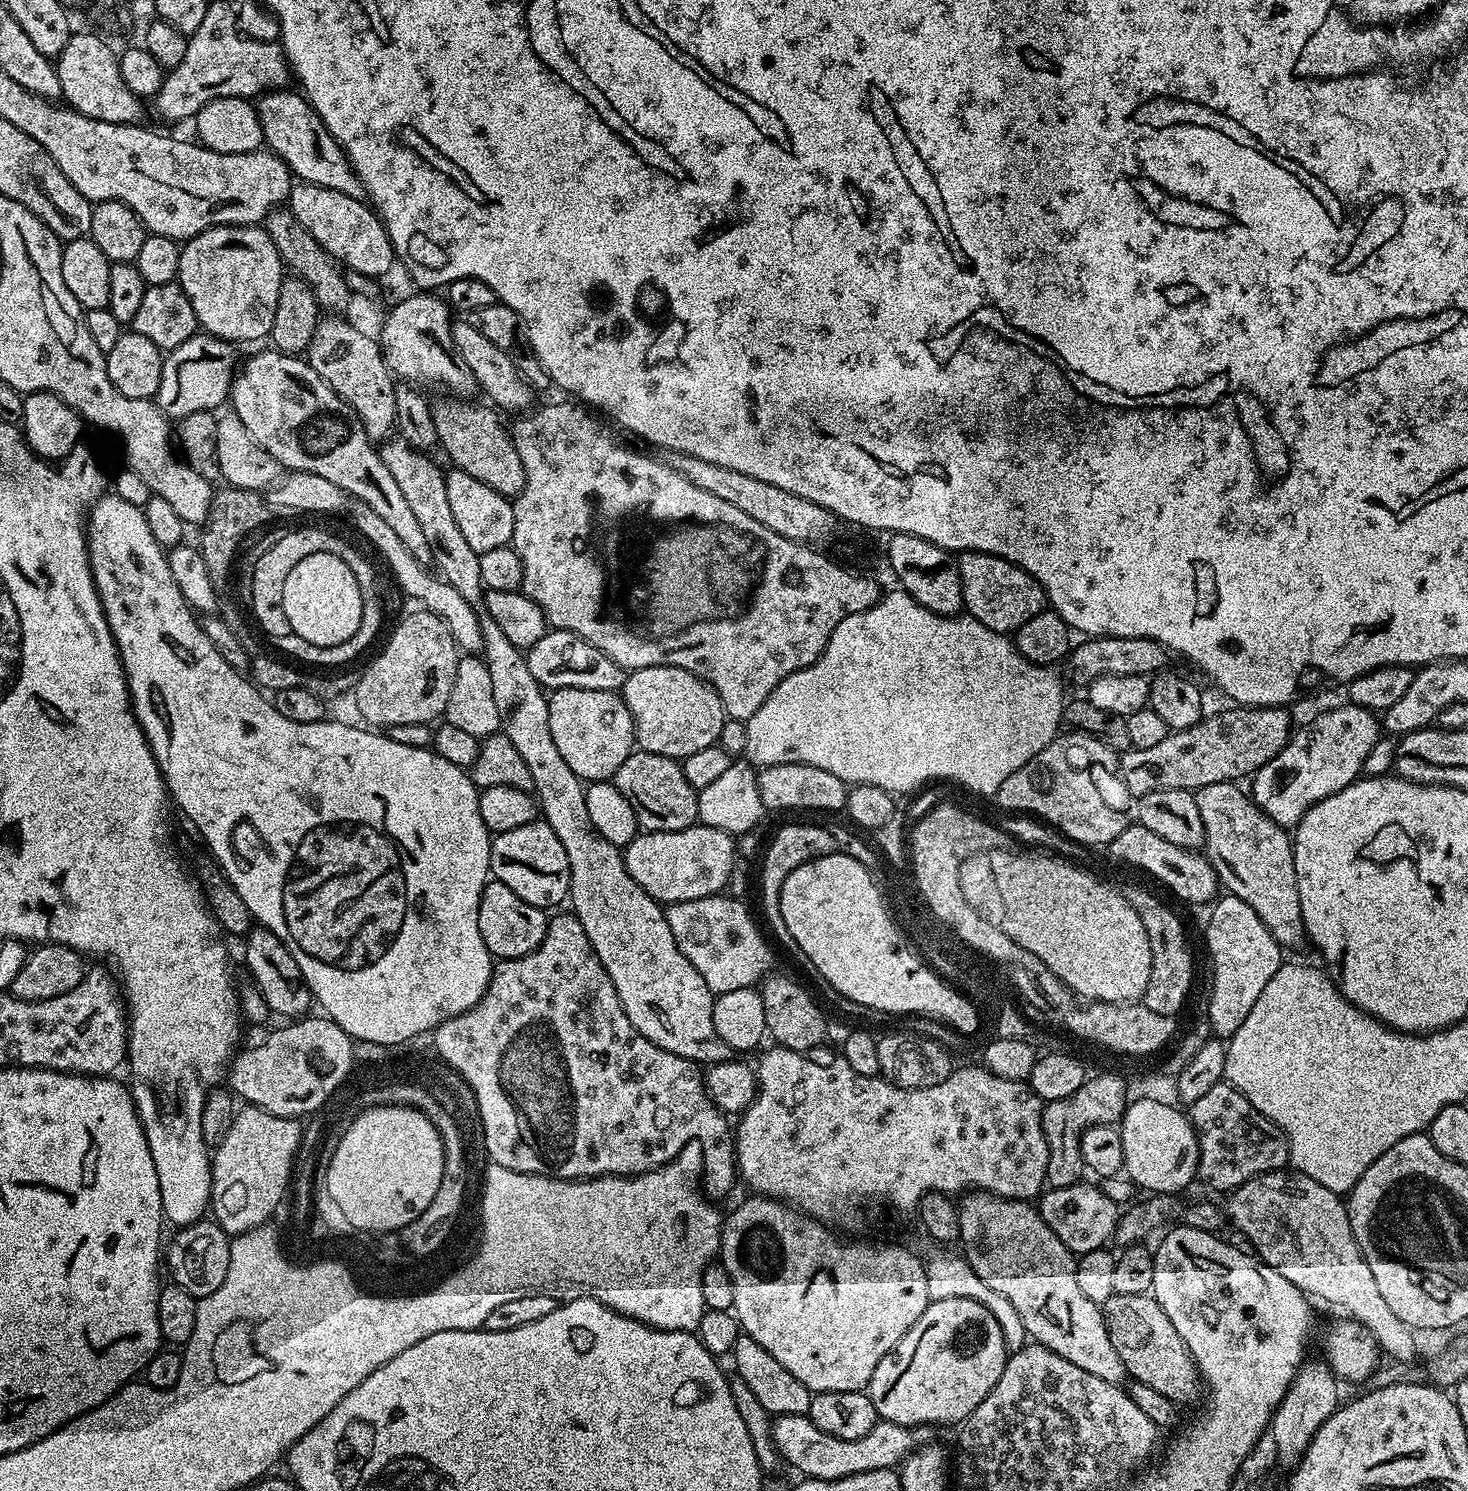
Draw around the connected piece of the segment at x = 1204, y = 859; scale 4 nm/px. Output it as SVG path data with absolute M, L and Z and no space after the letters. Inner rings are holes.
M1139 822L1129 823L1114 838L1110 845L1112 856L1116 860L1125 860L1144 872L1149 872L1156 880L1161 880L1174 895L1188 904L1204 904L1215 901L1218 896L1218 881L1216 870L1207 855L1191 848L1174 846L1174 842L1166 842L1166 838L1158 838L1154 830L1146 830L1146 826Z

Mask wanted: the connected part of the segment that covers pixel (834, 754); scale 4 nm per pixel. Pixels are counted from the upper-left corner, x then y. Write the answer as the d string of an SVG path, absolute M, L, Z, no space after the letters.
M895 591L889 596L888 593L881 595L880 601L870 610L838 622L819 658L810 666L787 676L772 691L770 698L762 702L762 706L746 722L747 759L757 769L769 768L775 764L818 766L849 785L873 784L893 794L915 793L928 784L927 780L957 780L962 787L969 788L972 792L981 792L988 798L995 797L998 786L1002 786L1002 782L1006 782L1006 778L1010 778L1010 774L1014 774L1014 770L1018 770L1027 760L1033 760L1061 731L1066 695L1064 696L1064 688L1056 677L1057 669L1047 664L1030 663L1017 653L1015 643L1005 633L990 630L967 614L939 616L926 610L926 606L919 604L907 592Z

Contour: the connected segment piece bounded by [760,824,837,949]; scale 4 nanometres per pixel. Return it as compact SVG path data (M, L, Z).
M788 824L776 832L776 837L768 844L764 852L764 865L760 868L760 900L764 903L764 920L768 923L770 931L776 935L776 940L784 948L791 949L794 945L794 934L786 930L786 921L782 919L780 909L780 891L798 866L802 866L811 860L817 860L823 856L837 851L837 846L829 829L823 824Z

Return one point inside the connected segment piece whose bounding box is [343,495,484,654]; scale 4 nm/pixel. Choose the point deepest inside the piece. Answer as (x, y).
(437, 596)

